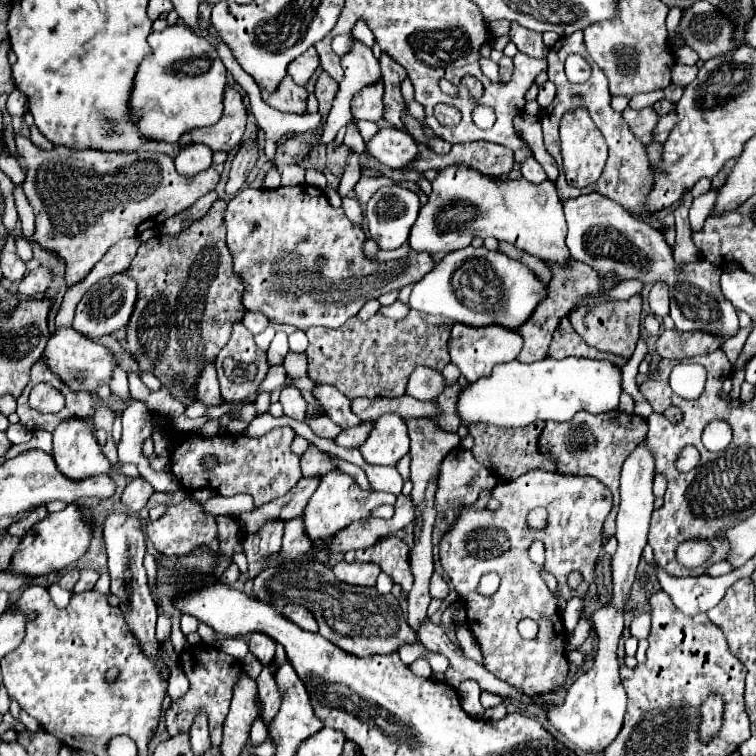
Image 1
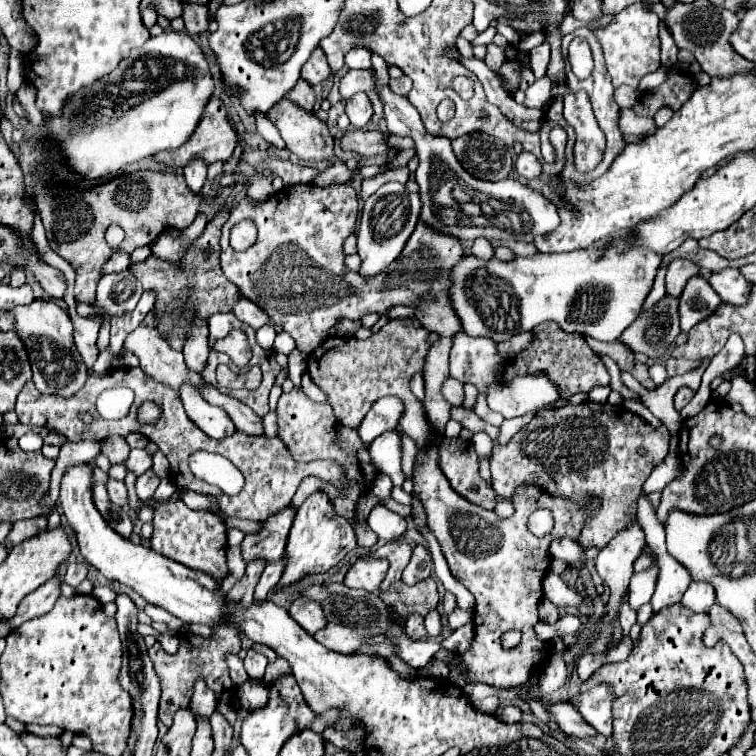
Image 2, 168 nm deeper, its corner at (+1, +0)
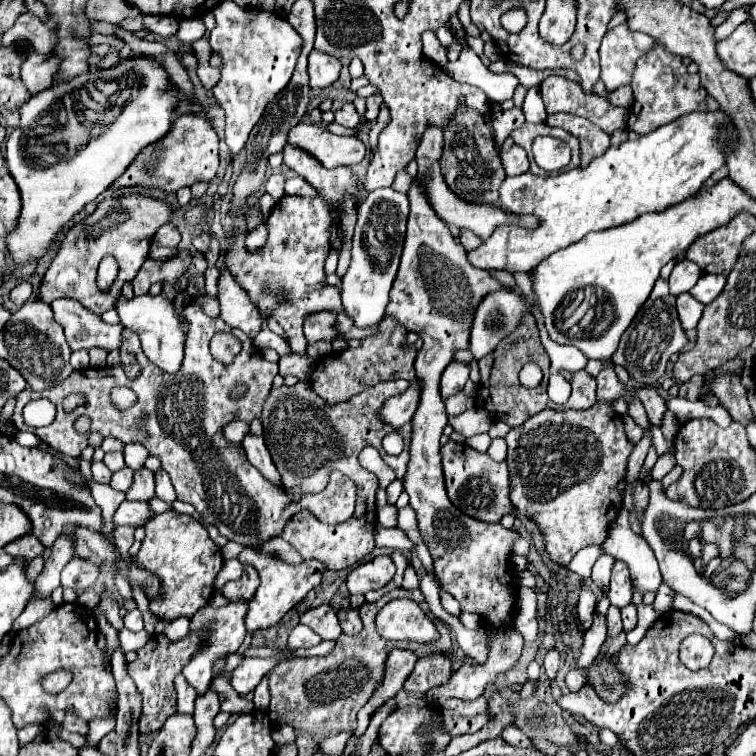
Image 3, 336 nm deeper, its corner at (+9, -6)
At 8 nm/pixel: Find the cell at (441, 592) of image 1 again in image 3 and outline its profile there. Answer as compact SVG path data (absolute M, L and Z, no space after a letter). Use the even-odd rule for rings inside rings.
M396 589L388 595L384 595L380 601L388 603L396 597L408 597L414 599L421 609L426 611L427 616L438 625L440 631L440 641L433 644L419 644L412 641L388 641L378 637L376 627L374 627L374 617L378 613L378 601L376 603L366 603L360 609L360 617L364 621L364 629L360 635L354 637L340 637L336 641L336 647L326 655L326 657L310 657L310 659L290 659L280 663L274 671L268 673L270 677L270 709L268 717L274 721L274 725L292 725L298 729L306 729L314 741L324 741L333 737L356 729L356 713L360 707L366 705L366 701L372 697L376 687L384 681L386 673L386 659L390 649L409 649L418 657L430 657L430 655L452 655L452 637L450 629L436 619L431 613L424 595L420 589L416 591L406 591L406 589Z

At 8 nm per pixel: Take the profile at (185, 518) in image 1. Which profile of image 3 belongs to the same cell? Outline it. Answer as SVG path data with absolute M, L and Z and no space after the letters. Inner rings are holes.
M176 511L156 515L144 529L146 537L136 555L136 563L146 571L156 573L160 581L160 595L150 599L150 613L164 621L174 621L178 617L192 619L198 609L210 603L214 593L214 581L224 563L218 545L208 537L202 523Z

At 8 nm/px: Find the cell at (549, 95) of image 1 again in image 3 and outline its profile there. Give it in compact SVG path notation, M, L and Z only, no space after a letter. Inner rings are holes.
M514 107L510 111L498 111L492 115L492 129L494 129L494 143L496 143L496 149L502 147L502 143L506 141L506 137L518 129L520 125L524 123L524 113L522 109Z

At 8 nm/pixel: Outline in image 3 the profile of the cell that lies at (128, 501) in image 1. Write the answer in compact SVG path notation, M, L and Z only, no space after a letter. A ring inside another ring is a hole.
M146 467L134 471L134 483L126 493L128 501L150 501L154 497L154 473Z

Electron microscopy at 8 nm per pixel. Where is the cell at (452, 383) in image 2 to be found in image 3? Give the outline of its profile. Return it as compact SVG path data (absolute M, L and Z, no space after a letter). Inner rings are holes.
M460 391L460 393L452 395L452 397L448 397L444 401L444 405L446 405L448 415L460 415L460 413L464 413L466 409L470 409L474 405L474 399L468 397L464 391Z

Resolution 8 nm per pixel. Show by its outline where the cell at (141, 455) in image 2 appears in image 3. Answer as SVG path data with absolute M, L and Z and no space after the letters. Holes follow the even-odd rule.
M124 467L122 471L118 471L118 473L112 475L110 487L112 487L112 489L118 489L118 491L122 491L122 493L126 493L126 491L130 489L130 485L132 485L132 475L134 475L134 471L128 469L128 467Z

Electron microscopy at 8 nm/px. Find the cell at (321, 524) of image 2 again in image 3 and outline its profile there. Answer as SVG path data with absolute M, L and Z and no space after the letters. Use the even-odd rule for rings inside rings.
M242 549L236 557L244 565L254 565L260 577L260 587L256 589L254 597L250 599L250 609L246 611L246 631L252 635L254 631L274 627L282 621L282 617L302 601L310 589L314 589L324 573L324 565L320 561L304 561L300 565L284 565L284 561L268 555L268 553L254 553L252 549Z

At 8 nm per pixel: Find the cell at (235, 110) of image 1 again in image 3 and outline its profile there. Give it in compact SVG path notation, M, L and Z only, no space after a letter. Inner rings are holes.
M180 115L174 117L170 133L162 141L148 145L138 153L138 157L128 165L126 173L114 181L112 187L150 187L162 189L166 193L176 193L182 187L190 187L198 181L210 181L218 171L218 135L212 125L200 115Z

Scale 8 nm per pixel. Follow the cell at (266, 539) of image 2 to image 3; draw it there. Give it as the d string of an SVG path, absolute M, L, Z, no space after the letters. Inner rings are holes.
M246 567L244 569L244 575L240 581L232 581L232 583L226 583L220 593L230 601L242 601L242 599L250 599L258 589L258 573L256 569L252 567Z

